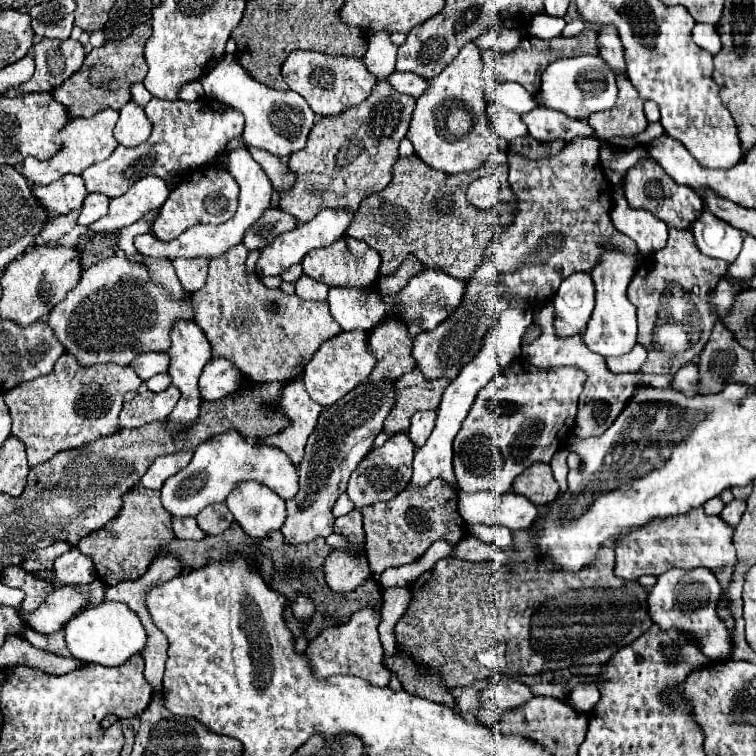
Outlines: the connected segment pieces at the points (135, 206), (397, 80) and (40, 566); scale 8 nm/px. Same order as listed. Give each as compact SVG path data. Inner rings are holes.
M142 177L128 189L128 193L112 199L108 215L92 223L90 229L94 233L114 233L138 221L144 213L162 207L166 199L168 189L162 177Z
M392 73L386 79L396 91L406 93L410 97L420 97L426 89L428 89L428 81L424 81L422 77L416 77L414 73Z
M60 541L60 543L54 543L46 549L40 549L40 551L30 551L24 561L22 561L22 569L28 571L28 573L36 573L36 571L46 571L52 567L52 561L56 557L60 557L62 553L70 551L70 545Z

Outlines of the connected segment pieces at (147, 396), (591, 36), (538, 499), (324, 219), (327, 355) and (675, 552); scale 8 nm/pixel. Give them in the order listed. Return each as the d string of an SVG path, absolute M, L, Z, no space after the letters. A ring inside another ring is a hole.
M140 385L138 395L132 401L124 403L118 425L122 429L124 427L136 429L146 423L166 419L172 413L172 409L176 407L178 399L180 399L180 391L176 387L170 387L164 393L152 393L146 389L146 385Z
M588 29L588 35L578 35L578 37L556 37L556 39L536 39L536 37L524 37L520 41L520 45L514 49L514 51L508 51L508 53L502 53L502 51L486 51L484 53L484 61L492 67L494 67L494 73L496 73L496 81L502 83L502 81L516 81L520 83L522 87L526 87L528 93L536 95L540 91L540 77L544 73L544 69L560 59L560 57L576 57L576 55L598 55L598 45L596 45L596 31Z
M532 465L532 469L526 469L516 477L512 491L528 497L534 505L546 505L558 497L558 483L550 465Z
M324 209L320 211L312 221L308 223L300 223L298 227L294 227L292 231L284 233L284 235L278 235L272 245L264 247L260 251L260 257L258 257L258 263L256 263L256 275L258 277L266 277L266 275L282 275L286 269L290 269L292 265L296 263L302 263L304 255L310 251L310 249L316 249L316 247L328 247L332 245L334 241L338 241L342 235L344 235L344 229L350 225L354 213L348 213L348 211L332 211L332 209Z
M348 331L332 337L326 341L312 357L312 361L304 369L304 385L308 395L320 403L320 405L332 405L338 399L342 399L348 391L352 391L356 385L364 383L374 369L376 359L368 351L368 333L366 331Z
M690 509L688 513L668 517L664 521L652 521L640 529L634 529L626 537L622 537L620 545L616 545L616 567L614 573L616 577L636 581L642 575L660 575L671 568L696 569L696 567L708 567L720 587L722 593L718 597L718 607L716 613L724 621L728 635L732 635L734 629L734 617L730 615L728 609L728 585L732 579L732 571L736 567L736 551L732 545L734 537L734 527L724 523L720 517L708 517L704 515L702 509Z

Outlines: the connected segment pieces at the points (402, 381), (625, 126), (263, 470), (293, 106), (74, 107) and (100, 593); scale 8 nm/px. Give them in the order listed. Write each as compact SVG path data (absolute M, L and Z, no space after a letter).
M414 369L398 379L396 383L396 405L384 423L388 433L406 433L410 427L410 417L422 409L438 409L444 389L450 379L440 377L428 381L420 369Z
M616 71L618 81L618 101L610 111L594 113L590 125L600 133L600 139L610 137L634 137L648 127L644 117L644 99L636 93L628 75Z
M222 433L220 437L214 437L212 441L200 445L194 451L192 461L176 475L166 479L160 491L162 507L172 517L196 517L204 507L222 503L228 497L230 489L236 487L236 483L250 479L270 487L284 501L294 499L298 493L298 469L288 461L288 457L284 457L284 453L272 447L258 447L254 443L248 443L240 439L238 433Z
M224 55L224 59L200 79L206 97L218 99L220 103L238 109L246 117L244 141L246 147L266 149L276 157L286 157L300 151L306 145L308 133L314 127L314 113L308 103L294 91L274 91L266 85L254 81L240 65L236 65L236 55Z
M142 25L138 33L126 37L124 41L112 41L92 49L86 55L84 65L78 69L78 73L74 73L68 81L64 81L60 89L54 89L52 95L68 109L68 113L72 113L72 117L92 117L102 109L120 111L130 101L130 85L140 83L146 77L148 65L144 59L144 43L150 35L152 27Z
M96 579L92 585L78 585L76 589L88 589L88 593L92 593L92 605L100 603L104 599L104 583L100 579Z

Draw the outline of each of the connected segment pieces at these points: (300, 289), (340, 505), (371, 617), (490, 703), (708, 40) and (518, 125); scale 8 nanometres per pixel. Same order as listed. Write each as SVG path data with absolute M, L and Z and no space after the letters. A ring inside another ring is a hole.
M302 275L298 281L296 281L296 295L302 297L302 299L312 299L312 301L326 301L326 295L328 295L328 285L316 281L316 279L310 279L308 275Z
M342 493L336 500L332 509L335 518L346 515L354 509L354 504L348 498L346 493Z
M364 607L356 611L348 623L338 627L328 627L318 637L314 637L306 649L306 655L310 657L316 677L326 679L332 675L354 675L366 679L372 685L386 687L390 681L390 671L384 667L382 661L384 651L378 639L378 625L380 625L380 609Z
M494 675L490 677L488 687L480 689L480 703L474 711L474 717L484 725L496 725L496 719L502 711L516 709L528 699L532 699L532 695L526 685L518 683L512 677Z
M696 25L694 27L694 41L702 49L708 49L712 55L720 51L720 37L716 33L716 25Z
M490 101L488 103L488 115L490 115L490 123L492 123L494 133L498 137L502 137L504 141L512 141L516 137L528 135L528 127L520 119L520 115L510 111L508 107Z

